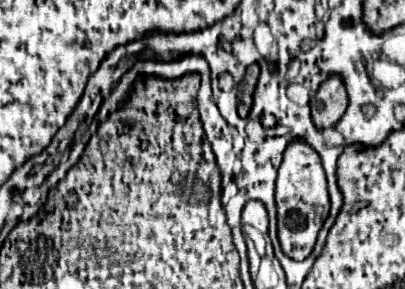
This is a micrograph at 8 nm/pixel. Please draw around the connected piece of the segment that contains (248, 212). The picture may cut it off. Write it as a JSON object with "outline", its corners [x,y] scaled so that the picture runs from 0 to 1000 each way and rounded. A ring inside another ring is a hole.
{"outline":[[[617,689],[598,723],[598,772],[602,779],[627,779],[647,806],[662,806],[662,744],[657,744],[652,702]]]}

